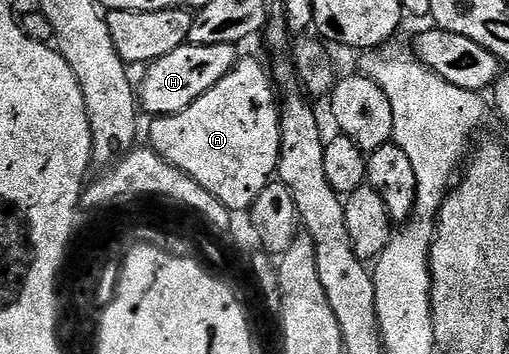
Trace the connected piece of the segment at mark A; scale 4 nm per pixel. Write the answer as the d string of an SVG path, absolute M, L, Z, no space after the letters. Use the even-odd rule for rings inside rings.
M240 59L235 68L217 86L210 88L201 98L191 103L190 108L181 110L172 116L157 116L150 121L150 147L165 162L177 166L193 182L201 182L213 198L217 198L224 206L235 214L243 214L252 208L267 185L272 183L279 167L279 151L281 150L281 126L279 125L279 101L277 89L272 76L259 60Z

